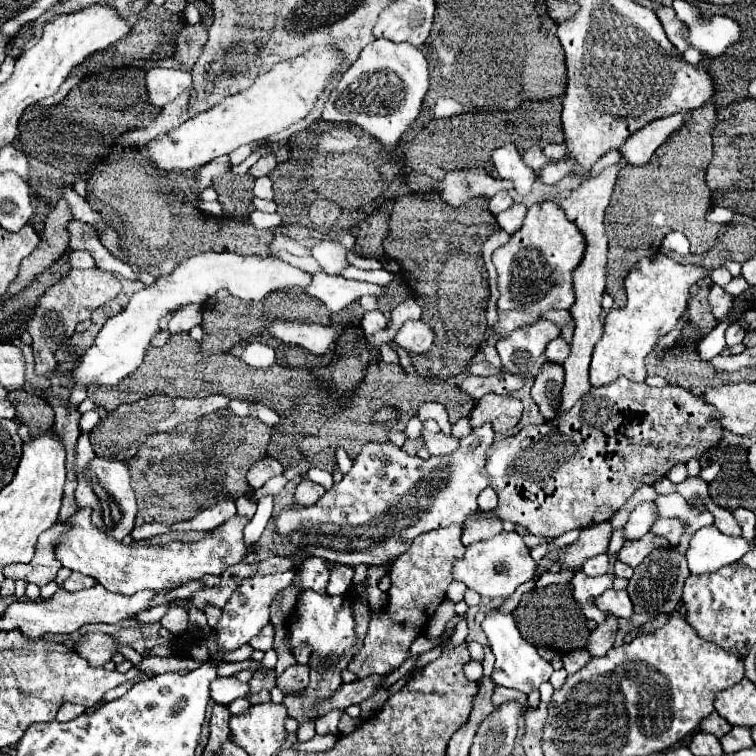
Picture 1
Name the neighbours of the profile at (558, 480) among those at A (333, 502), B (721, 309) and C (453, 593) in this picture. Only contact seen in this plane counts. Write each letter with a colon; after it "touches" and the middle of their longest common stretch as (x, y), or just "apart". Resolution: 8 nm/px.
A: touches (485, 462)
B: apart
C: apart

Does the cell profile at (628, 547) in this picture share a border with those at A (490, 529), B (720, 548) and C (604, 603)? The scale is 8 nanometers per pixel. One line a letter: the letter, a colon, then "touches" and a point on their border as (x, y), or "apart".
A: apart
B: apart
C: apart

